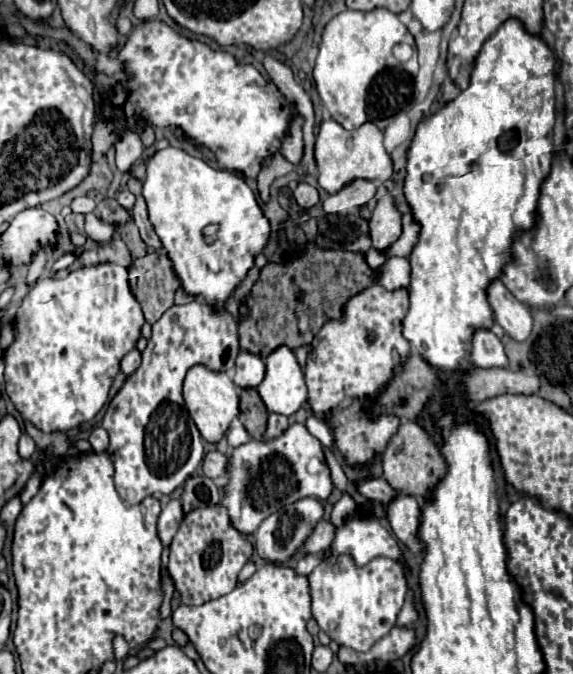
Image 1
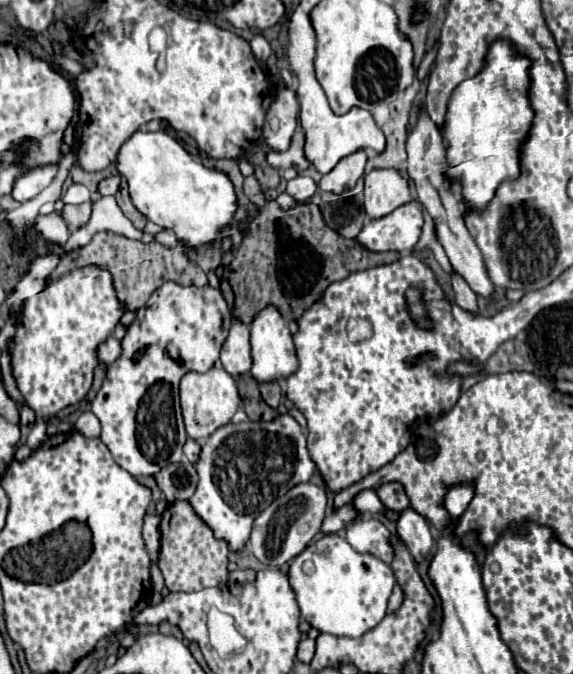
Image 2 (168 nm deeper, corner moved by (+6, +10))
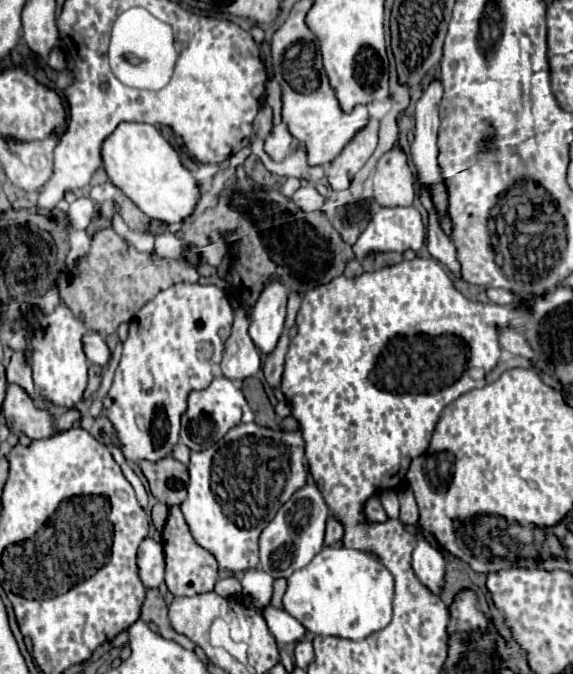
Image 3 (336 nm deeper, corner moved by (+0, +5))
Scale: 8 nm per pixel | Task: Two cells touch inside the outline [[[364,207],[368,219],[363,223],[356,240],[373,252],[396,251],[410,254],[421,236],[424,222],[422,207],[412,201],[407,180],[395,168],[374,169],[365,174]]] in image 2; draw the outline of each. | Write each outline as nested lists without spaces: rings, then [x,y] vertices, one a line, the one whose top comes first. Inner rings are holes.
[[[395,168],[374,169],[365,174],[364,207],[368,219],[377,219],[412,201],[407,180]]]
[[[408,202],[381,218],[366,219],[356,240],[373,252],[410,254],[420,239],[423,217],[420,204]]]

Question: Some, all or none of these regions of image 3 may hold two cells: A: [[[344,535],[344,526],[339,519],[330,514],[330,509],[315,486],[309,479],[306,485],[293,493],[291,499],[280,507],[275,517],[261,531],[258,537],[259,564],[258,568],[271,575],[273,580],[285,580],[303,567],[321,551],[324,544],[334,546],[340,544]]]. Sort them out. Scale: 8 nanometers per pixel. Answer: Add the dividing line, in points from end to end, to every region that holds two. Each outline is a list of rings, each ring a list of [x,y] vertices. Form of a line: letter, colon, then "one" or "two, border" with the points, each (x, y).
A: two, border (330, 514), (325, 522), (324, 543)

